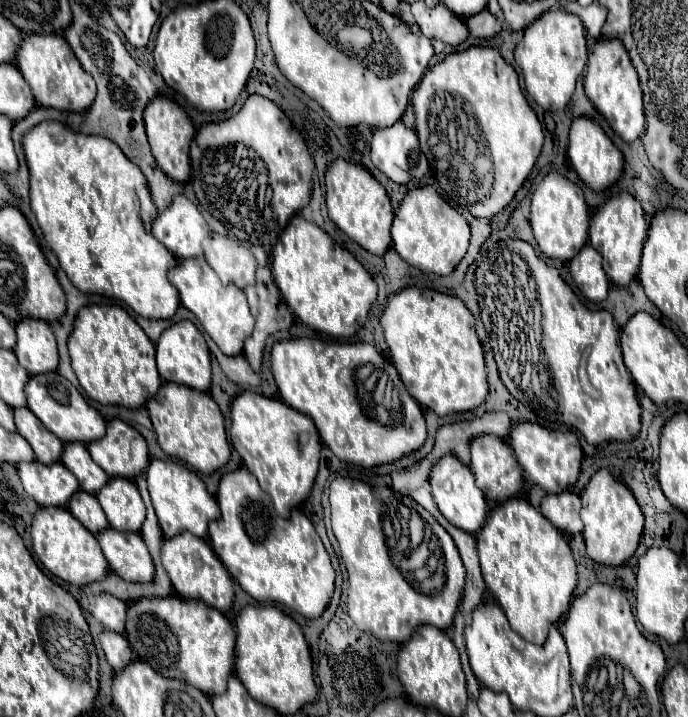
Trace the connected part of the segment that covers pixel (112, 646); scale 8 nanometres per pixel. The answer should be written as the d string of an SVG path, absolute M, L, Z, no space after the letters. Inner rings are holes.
M105 630L105 632L101 632L99 642L101 642L101 648L103 648L105 656L107 656L107 662L111 664L111 668L115 672L123 670L133 660L131 644L127 642L127 638L123 634Z

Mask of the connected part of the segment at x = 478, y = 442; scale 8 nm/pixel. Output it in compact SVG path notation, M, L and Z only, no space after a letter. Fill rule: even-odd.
M479 436L471 442L471 470L487 500L505 502L523 490L523 468L517 464L511 446L497 436Z

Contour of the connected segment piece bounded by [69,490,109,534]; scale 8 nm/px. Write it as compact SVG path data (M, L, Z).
M79 490L77 494L73 494L73 500L69 502L69 510L81 524L85 524L85 528L91 534L103 532L109 526L105 520L103 508L97 504L97 498L93 494Z

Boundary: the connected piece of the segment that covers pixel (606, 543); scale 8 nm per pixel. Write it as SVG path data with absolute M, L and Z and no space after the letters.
M599 470L583 490L581 502L581 520L585 526L583 540L587 544L589 558L605 566L625 564L635 554L643 532L643 514L631 490L615 480L607 470Z

